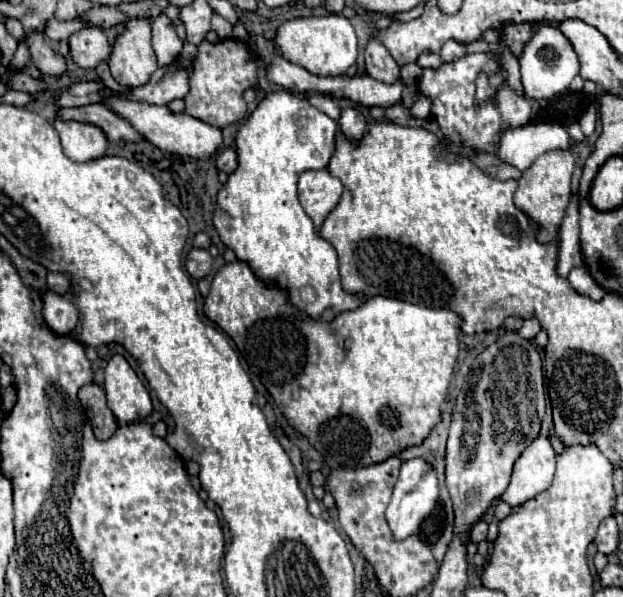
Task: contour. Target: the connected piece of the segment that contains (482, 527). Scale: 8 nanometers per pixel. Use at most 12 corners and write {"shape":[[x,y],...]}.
{"shape":[[482,520],[472,526],[468,540],[476,542],[484,540],[488,534],[488,524]]}

